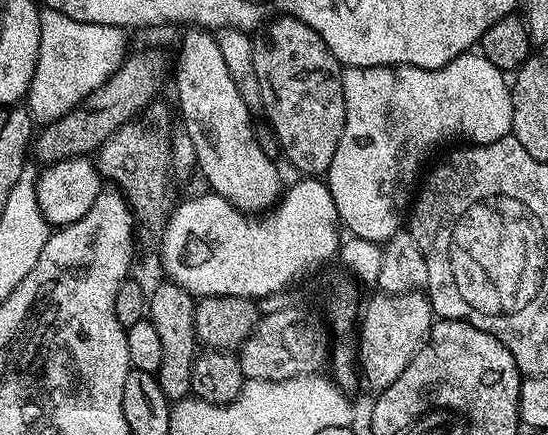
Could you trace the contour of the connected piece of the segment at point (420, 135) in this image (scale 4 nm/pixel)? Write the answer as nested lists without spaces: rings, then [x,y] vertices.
[[[477,51],[461,53],[438,69],[410,65],[346,68],[341,74],[345,126],[327,174],[342,226],[359,239],[389,241],[403,229],[401,220],[406,220],[425,160],[436,145],[460,133],[473,145],[510,136],[513,94],[505,77]]]

